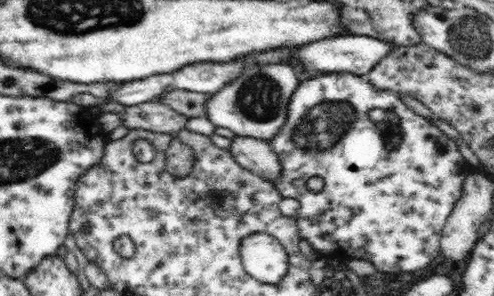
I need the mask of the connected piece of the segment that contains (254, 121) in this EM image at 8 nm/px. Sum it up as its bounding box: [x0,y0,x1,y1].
[205,60,299,140]

